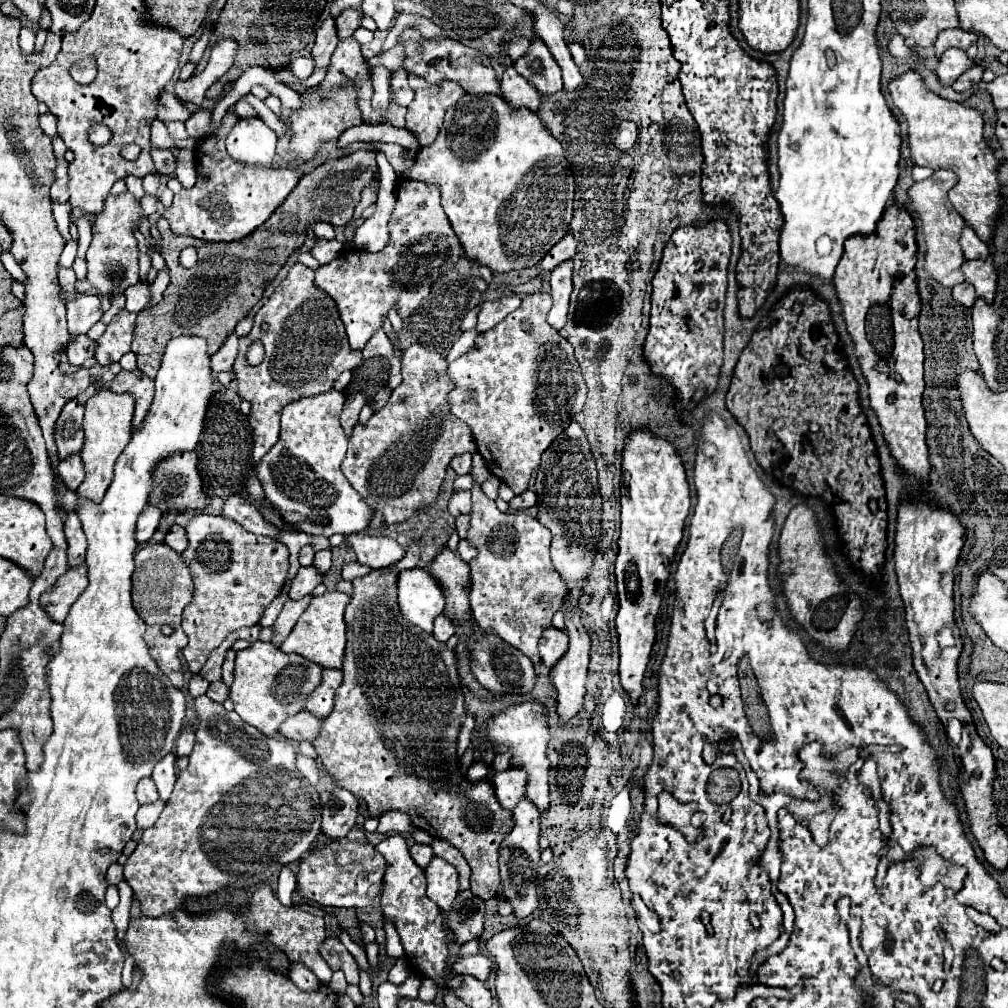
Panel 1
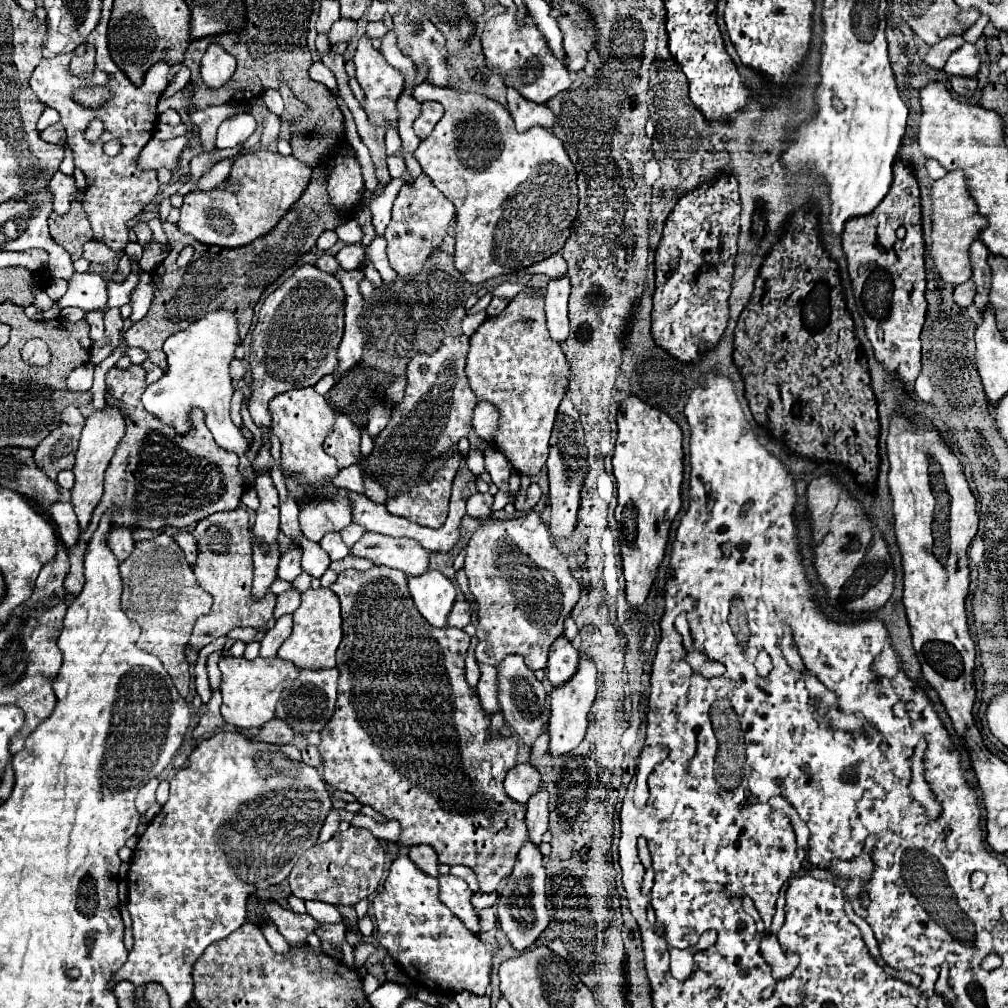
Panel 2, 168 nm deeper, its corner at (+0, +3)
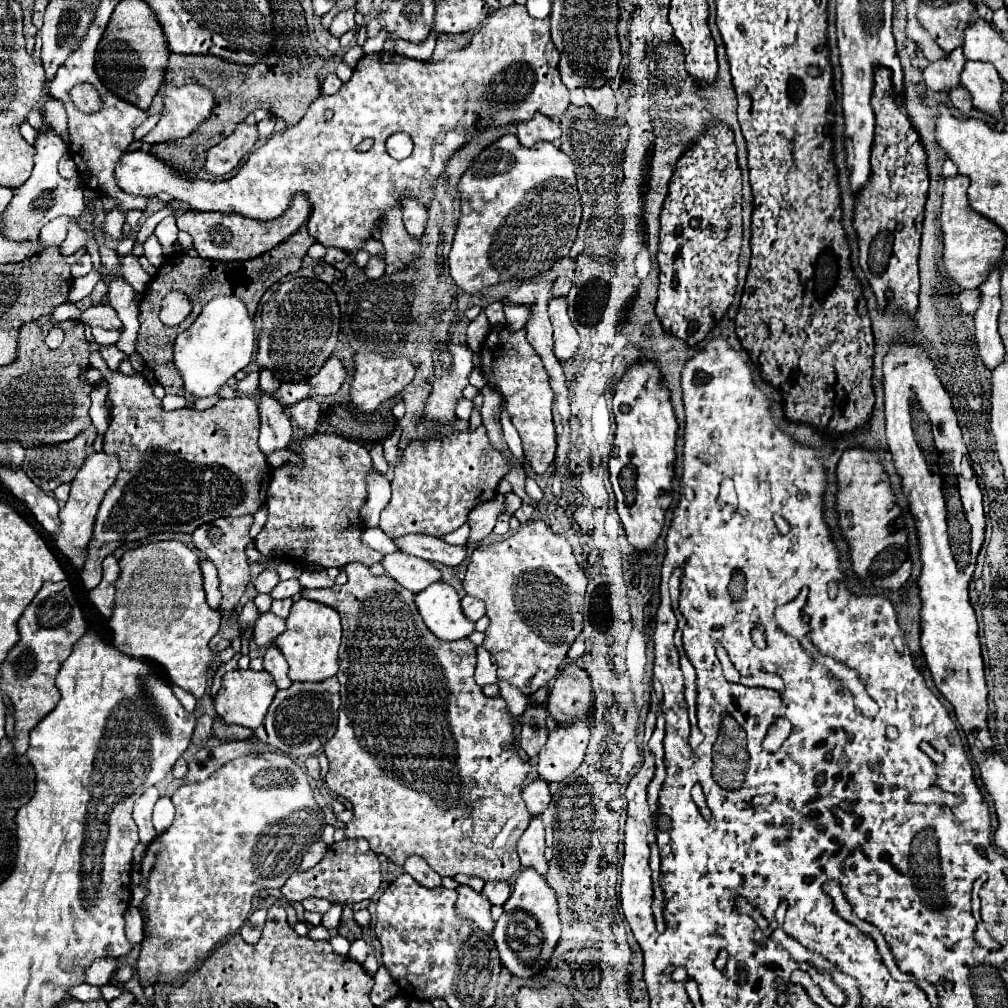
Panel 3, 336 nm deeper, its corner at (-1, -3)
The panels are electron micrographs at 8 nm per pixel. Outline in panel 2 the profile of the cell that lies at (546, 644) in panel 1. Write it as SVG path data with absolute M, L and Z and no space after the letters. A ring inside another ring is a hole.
M566 637L554 641L546 667L546 675L552 687L564 685L566 681L570 681L570 677L574 677L578 669L578 657L580 657L578 651L572 647L572 643Z

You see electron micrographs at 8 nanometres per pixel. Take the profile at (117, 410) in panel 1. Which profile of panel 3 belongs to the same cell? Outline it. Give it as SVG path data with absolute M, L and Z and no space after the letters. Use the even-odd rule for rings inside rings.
M93 451L83 467L77 471L75 479L71 481L71 493L69 493L69 499L67 503L63 505L61 513L59 513L59 519L63 523L63 529L59 535L55 535L55 543L57 547L61 549L61 553L65 557L69 557L69 561L81 569L83 567L83 561L87 557L87 543L91 539L91 533L93 533L93 523L95 523L95 515L97 515L97 509L103 501L103 495L105 491L113 485L117 473L119 473L119 459L117 455L107 455L103 451Z

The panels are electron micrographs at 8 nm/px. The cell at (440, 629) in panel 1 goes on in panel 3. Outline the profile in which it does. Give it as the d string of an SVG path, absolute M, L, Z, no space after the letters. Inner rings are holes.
M465 595L465 597L461 599L461 607L463 607L465 617L467 617L471 623L475 623L477 619L481 619L481 617L485 615L485 605L483 605L483 601L479 601L479 599L475 599L475 597Z

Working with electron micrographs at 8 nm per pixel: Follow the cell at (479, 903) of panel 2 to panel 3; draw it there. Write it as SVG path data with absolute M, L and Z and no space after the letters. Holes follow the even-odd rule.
M503 881L503 883L485 883L481 895L491 903L491 905L503 905L509 897L509 883Z

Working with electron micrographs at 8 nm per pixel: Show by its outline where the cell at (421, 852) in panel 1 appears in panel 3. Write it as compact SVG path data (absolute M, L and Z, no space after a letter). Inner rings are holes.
M409 857L403 865L405 873L409 873L415 881L419 881L423 887L439 887L441 885L441 877L429 867L429 863L423 857Z

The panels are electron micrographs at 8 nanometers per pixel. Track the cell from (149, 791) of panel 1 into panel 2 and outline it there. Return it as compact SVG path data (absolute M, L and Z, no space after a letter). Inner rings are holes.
M152 779L148 781L140 791L138 791L138 797L136 797L136 809L140 815L144 815L154 803L156 803L156 787L158 787L158 779Z

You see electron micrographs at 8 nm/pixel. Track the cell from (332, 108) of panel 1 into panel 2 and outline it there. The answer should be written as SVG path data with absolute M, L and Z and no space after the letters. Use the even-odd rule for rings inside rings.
M340 17L340 19L332 25L332 29L330 29L330 33L328 33L328 37L330 37L330 41L332 41L334 45L340 43L340 41L350 41L354 35L356 35L356 21L348 21L348 19L344 19L344 17Z

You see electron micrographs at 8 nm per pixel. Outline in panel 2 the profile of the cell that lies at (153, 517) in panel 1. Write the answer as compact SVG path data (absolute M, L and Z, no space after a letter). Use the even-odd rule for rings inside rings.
M114 529L110 531L110 551L114 557L118 557L118 563L122 563L132 551L134 551L134 539L132 539L134 529Z

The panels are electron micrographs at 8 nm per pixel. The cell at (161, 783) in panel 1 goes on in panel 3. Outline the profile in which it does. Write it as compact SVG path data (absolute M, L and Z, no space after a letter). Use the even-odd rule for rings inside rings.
M161 797L157 803L155 803L155 809L153 809L153 825L155 825L155 831L161 833L163 829L167 829L173 821L173 815L175 815L175 807L171 803L169 797Z

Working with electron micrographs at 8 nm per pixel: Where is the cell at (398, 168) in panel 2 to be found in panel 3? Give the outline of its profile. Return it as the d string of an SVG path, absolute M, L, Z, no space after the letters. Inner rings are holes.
M413 197L403 199L403 221L405 221L407 231L413 237L419 239L423 235L425 223L427 223L427 209L425 209L425 205L419 199L413 199Z

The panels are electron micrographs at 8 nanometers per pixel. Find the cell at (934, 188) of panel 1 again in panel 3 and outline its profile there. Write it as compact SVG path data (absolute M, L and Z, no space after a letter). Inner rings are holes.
M955 175L945 179L945 191L943 191L943 205L941 205L941 227L943 227L943 265L949 273L949 277L961 287L961 289L975 289L979 287L991 267L1005 267L1001 259L1001 249L1005 243L1005 235L1001 229L985 219L983 215L975 213L967 199L967 187L969 179L965 175Z

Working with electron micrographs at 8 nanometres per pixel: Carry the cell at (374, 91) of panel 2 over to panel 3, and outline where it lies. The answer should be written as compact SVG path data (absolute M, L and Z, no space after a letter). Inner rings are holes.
M515 3L493 11L483 29L473 35L471 45L463 51L449 53L445 61L429 63L385 51L363 55L353 71L353 77L343 85L343 89L339 89L335 95L321 93L295 127L273 133L265 145L249 155L245 165L231 179L189 179L187 173L177 171L171 163L159 159L155 153L139 149L123 155L119 167L115 169L115 179L119 187L131 195L153 197L159 191L165 191L197 211L239 213L243 217L261 221L279 217L287 209L291 195L301 191L311 201L309 233L325 247L353 251L359 249L367 237L371 237L373 227L381 223L385 211L395 203L401 203L403 197L413 195L425 205L433 199L433 185L443 173L447 157L473 135L477 125L529 121L537 111L547 117L563 115L569 105L569 89L559 77L557 63L559 53L549 35L549 19L533 19L525 5ZM323 109L335 109L335 117L325 119ZM393 133L409 133L413 139L413 153L403 161L393 159L385 149L385 143ZM367 137L373 139L373 147L363 153L359 151L359 145Z

